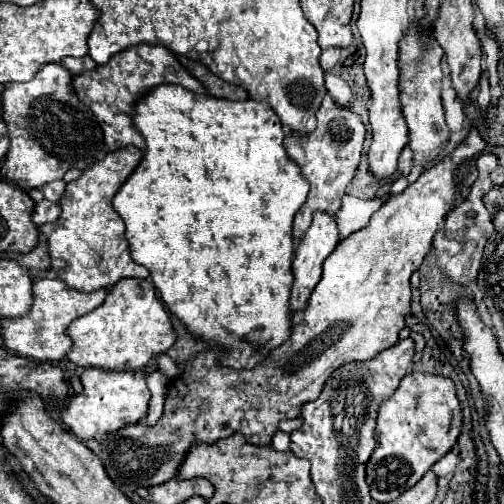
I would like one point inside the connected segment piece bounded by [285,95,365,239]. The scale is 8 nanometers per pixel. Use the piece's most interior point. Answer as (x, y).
(328, 159)

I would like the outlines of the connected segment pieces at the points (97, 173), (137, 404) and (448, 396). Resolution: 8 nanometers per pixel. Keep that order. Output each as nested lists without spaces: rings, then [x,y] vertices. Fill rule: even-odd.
[[[133,145],[107,153],[105,159],[85,169],[79,179],[67,183],[65,193],[59,201],[61,205],[59,219],[39,227],[39,231],[47,237],[51,269],[69,287],[77,291],[95,291],[101,287],[111,287],[125,277],[137,277],[137,279],[149,277],[149,269],[137,265],[131,259],[129,245],[123,235],[125,225],[111,207],[113,195],[137,167],[141,155],[143,151]]]
[[[87,369],[81,375],[83,393],[75,395],[67,409],[61,413],[65,425],[79,437],[91,439],[103,433],[115,433],[123,427],[141,423],[149,411],[151,391],[147,387],[147,373],[143,371],[103,371]]]
[[[407,373],[397,391],[379,407],[377,447],[367,463],[371,497],[389,503],[411,489],[445,453],[449,453],[463,431],[463,411],[455,383],[449,377],[429,373]]]

